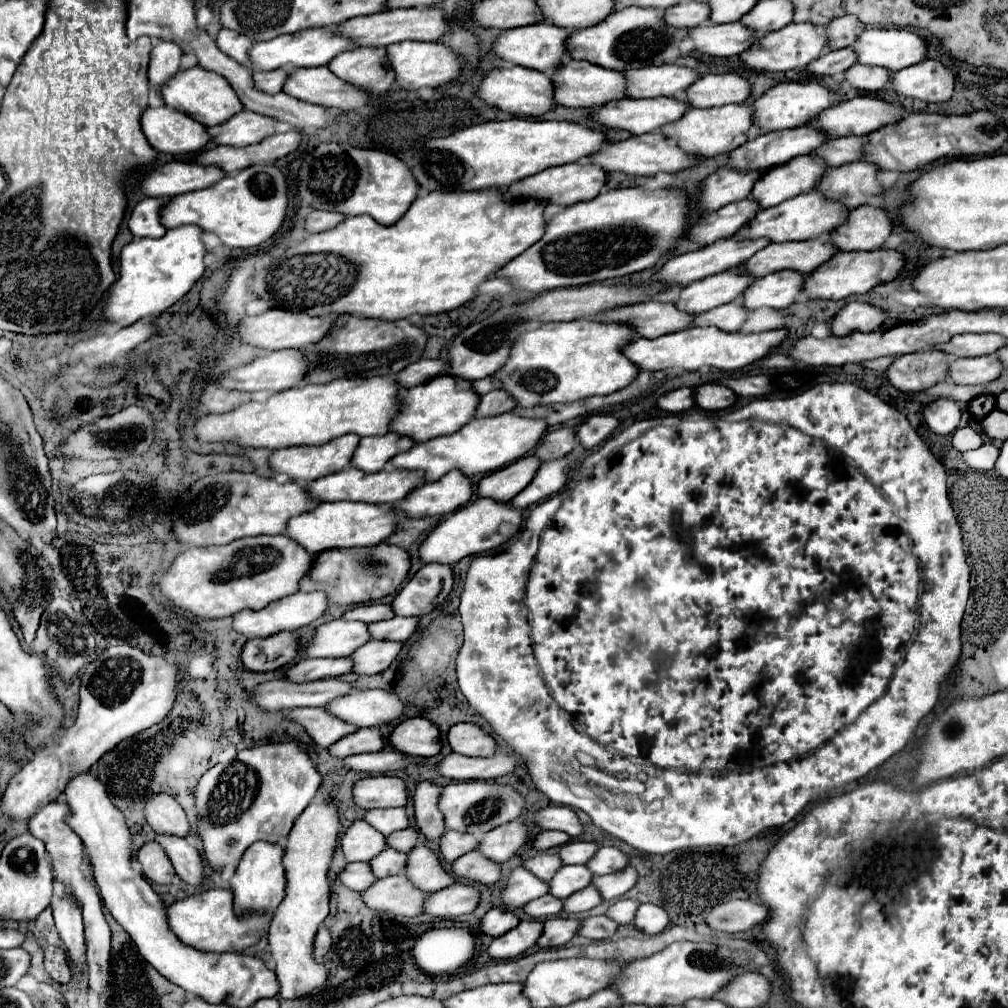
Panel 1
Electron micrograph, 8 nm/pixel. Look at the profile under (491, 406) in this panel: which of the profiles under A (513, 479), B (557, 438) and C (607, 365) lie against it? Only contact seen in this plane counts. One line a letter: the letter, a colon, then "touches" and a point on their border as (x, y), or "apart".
A: apart
B: apart
C: touches (507, 394)

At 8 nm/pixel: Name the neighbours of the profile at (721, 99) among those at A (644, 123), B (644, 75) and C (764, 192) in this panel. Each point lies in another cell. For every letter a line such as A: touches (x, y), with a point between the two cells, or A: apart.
A: touches (683, 102)
B: touches (689, 85)
C: apart

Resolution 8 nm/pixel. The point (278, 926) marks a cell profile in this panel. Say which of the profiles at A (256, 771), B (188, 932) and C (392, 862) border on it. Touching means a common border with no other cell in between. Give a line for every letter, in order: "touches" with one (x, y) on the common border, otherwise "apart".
A: touches (295, 821)
B: touches (269, 923)
C: apart

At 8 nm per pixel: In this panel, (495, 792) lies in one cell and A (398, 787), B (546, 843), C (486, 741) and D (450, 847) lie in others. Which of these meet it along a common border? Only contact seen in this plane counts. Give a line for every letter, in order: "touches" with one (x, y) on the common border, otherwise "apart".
A: apart
B: apart
C: apart
D: touches (462, 832)

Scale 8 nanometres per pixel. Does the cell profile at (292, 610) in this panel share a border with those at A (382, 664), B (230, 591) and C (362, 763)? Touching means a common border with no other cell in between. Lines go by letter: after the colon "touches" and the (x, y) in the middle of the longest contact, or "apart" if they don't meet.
A: apart
B: touches (266, 605)
C: apart

